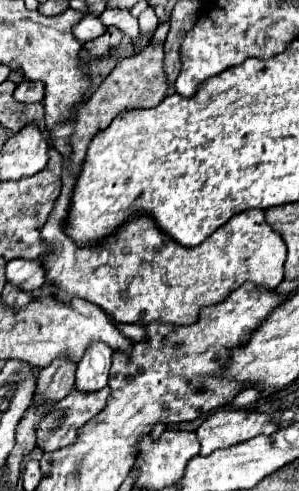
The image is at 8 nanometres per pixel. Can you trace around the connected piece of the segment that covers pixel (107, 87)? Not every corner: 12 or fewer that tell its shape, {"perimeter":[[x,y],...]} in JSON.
{"perimeter":[[163,46],[123,58],[79,110],[73,166],[117,114],[167,96]]}

